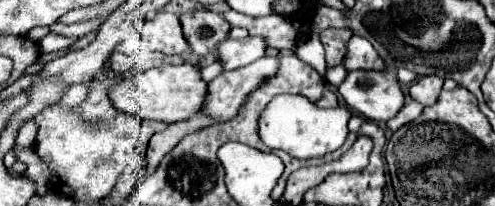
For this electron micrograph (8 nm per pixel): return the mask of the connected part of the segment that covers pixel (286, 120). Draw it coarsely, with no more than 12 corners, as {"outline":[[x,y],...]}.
{"outline":[[281,94],[259,136],[301,160],[343,146],[351,112]]}

